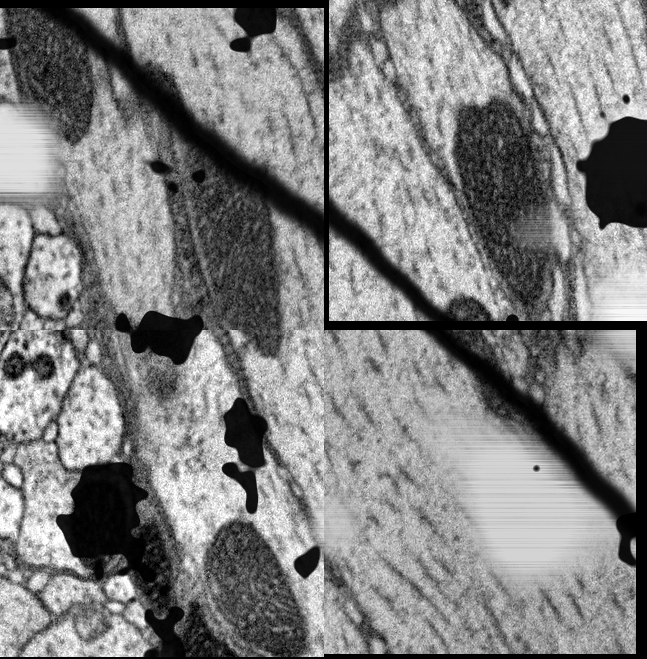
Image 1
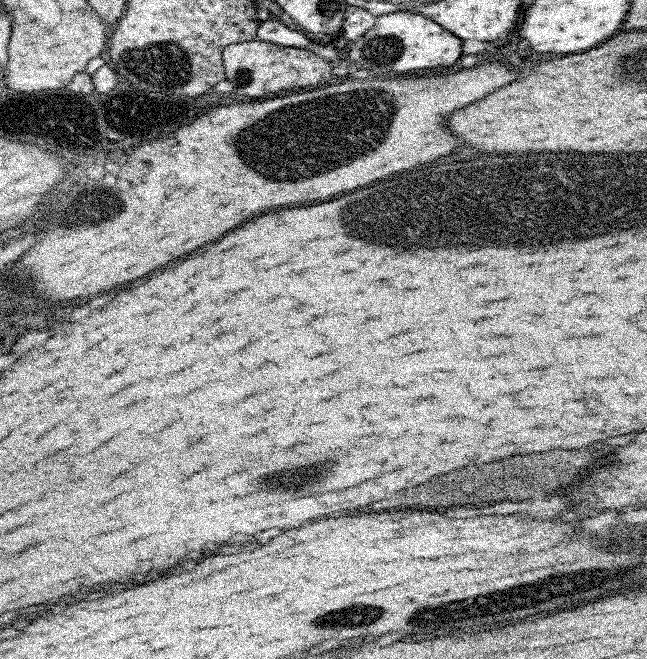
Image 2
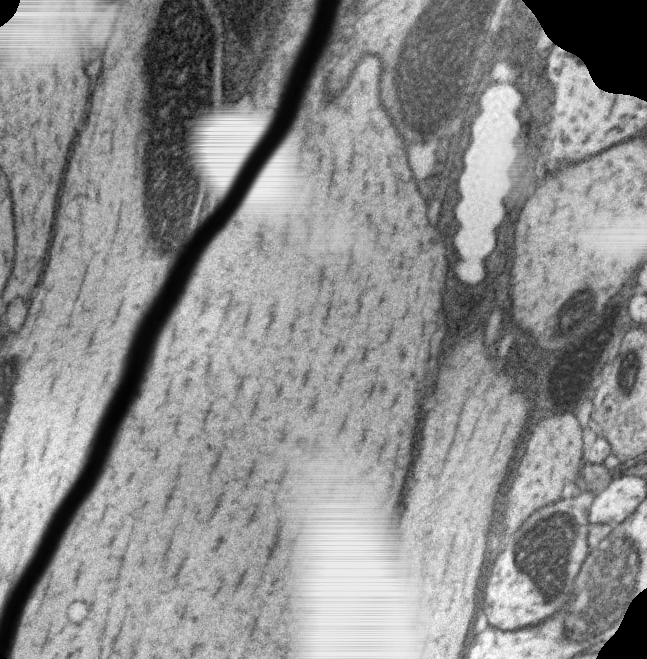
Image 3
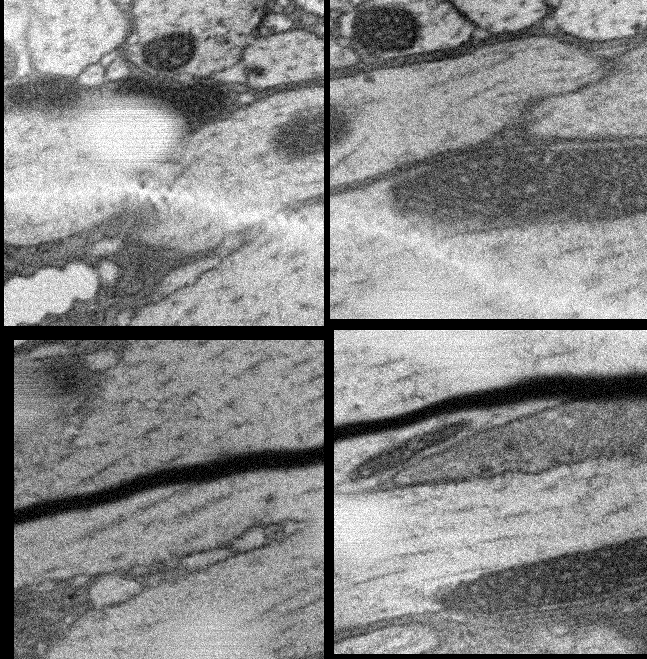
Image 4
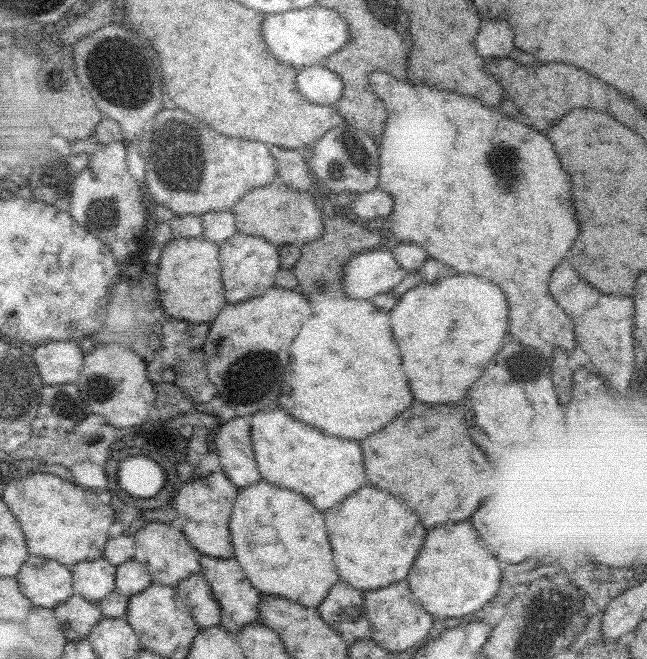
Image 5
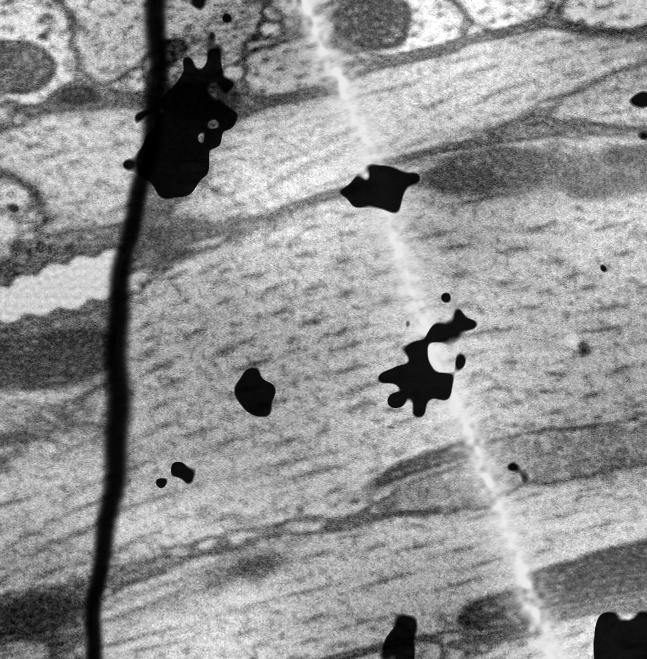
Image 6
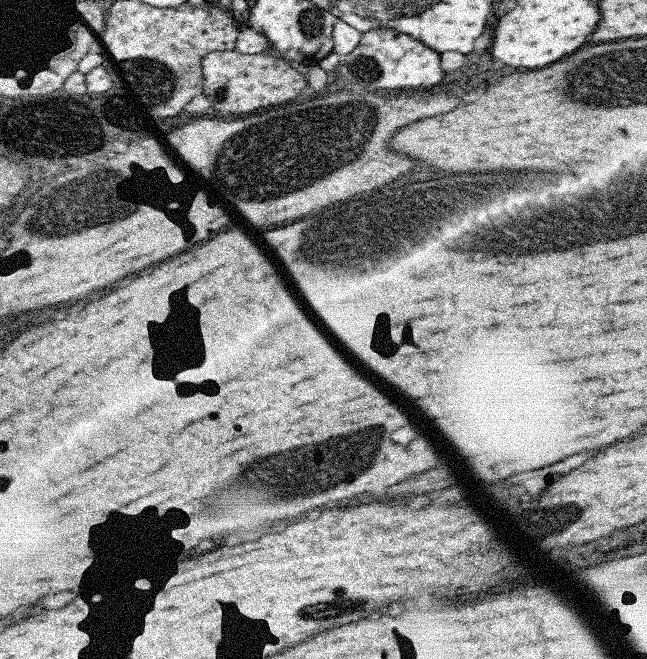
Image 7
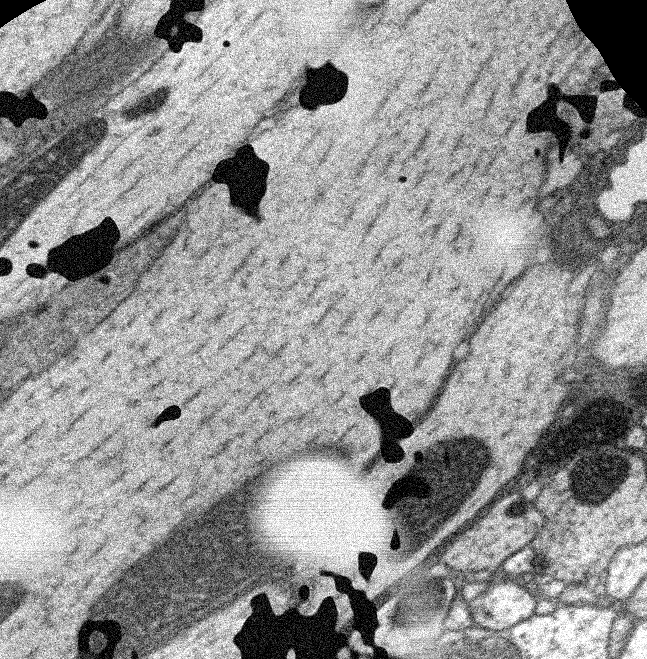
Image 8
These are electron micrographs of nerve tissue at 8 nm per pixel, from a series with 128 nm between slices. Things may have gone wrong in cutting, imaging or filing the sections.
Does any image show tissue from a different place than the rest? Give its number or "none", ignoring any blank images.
5

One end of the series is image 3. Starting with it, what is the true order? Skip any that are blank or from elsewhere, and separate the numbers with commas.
3, 6, 4, 8, 2, 7, 1

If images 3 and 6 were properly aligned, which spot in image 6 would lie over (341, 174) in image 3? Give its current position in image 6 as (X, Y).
(152, 380)

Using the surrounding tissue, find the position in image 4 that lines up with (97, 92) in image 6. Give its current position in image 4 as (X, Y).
(63, 83)

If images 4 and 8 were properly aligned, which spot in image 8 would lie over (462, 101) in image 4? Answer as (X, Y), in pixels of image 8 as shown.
(320, 593)

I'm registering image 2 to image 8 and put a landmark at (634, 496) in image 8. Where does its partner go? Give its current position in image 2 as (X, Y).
(144, 26)

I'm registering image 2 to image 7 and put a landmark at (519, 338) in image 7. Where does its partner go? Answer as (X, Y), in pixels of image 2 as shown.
(523, 332)

